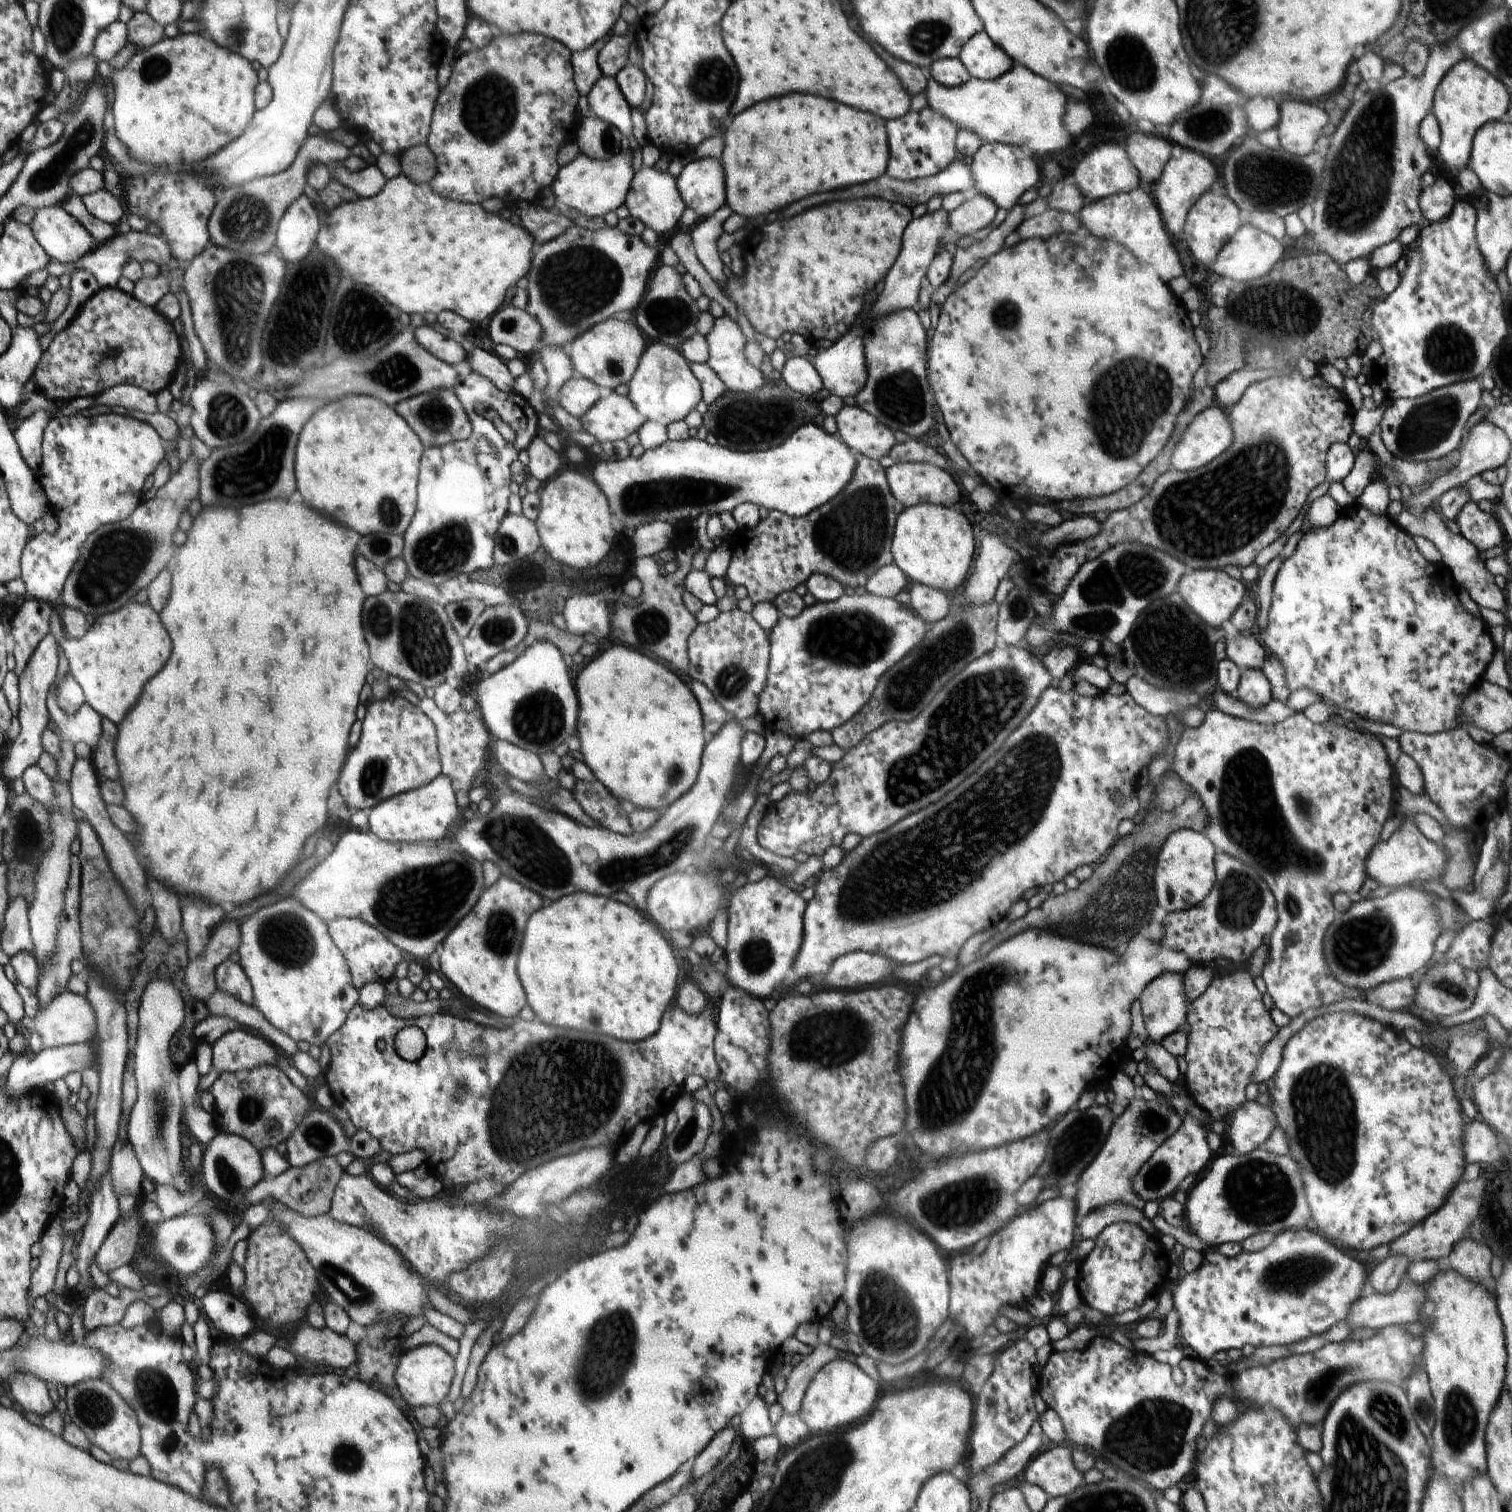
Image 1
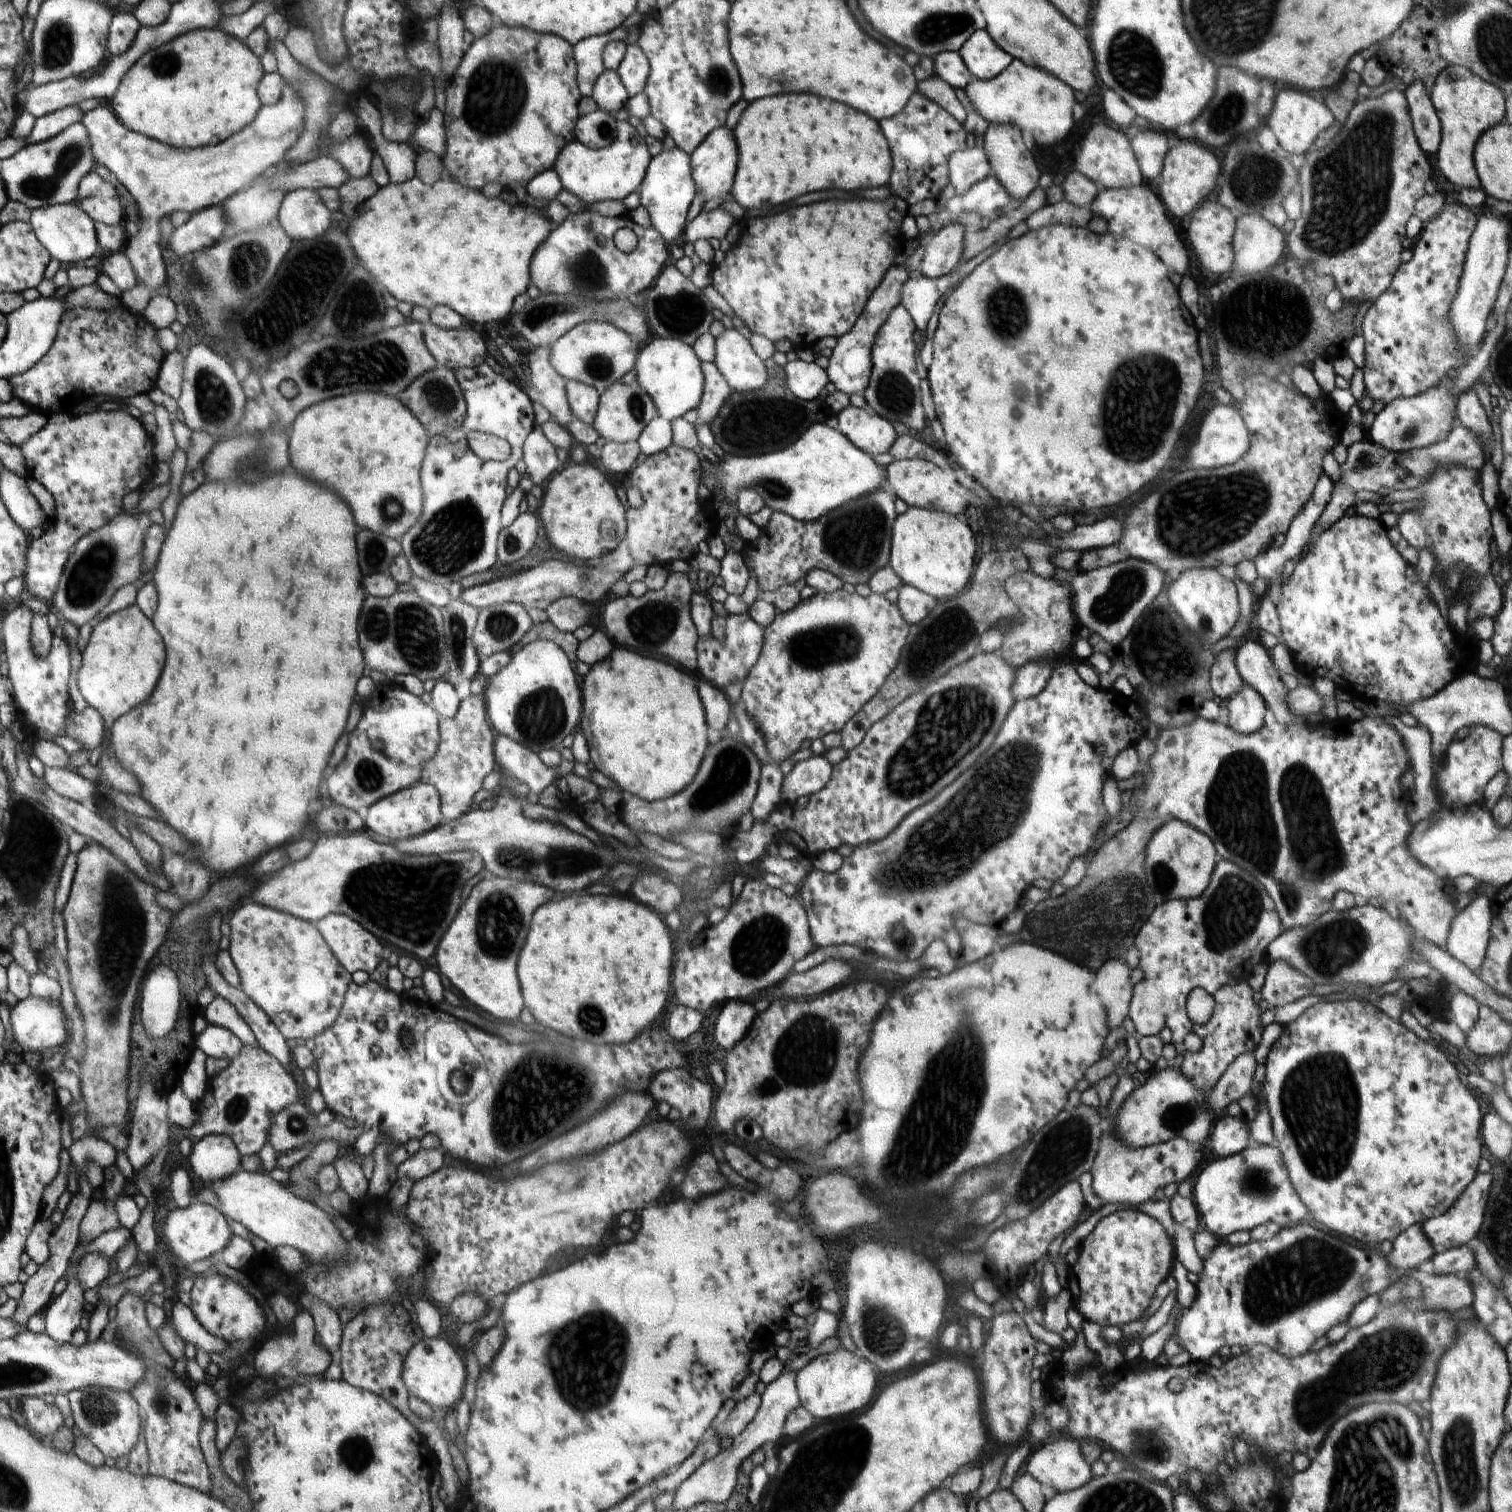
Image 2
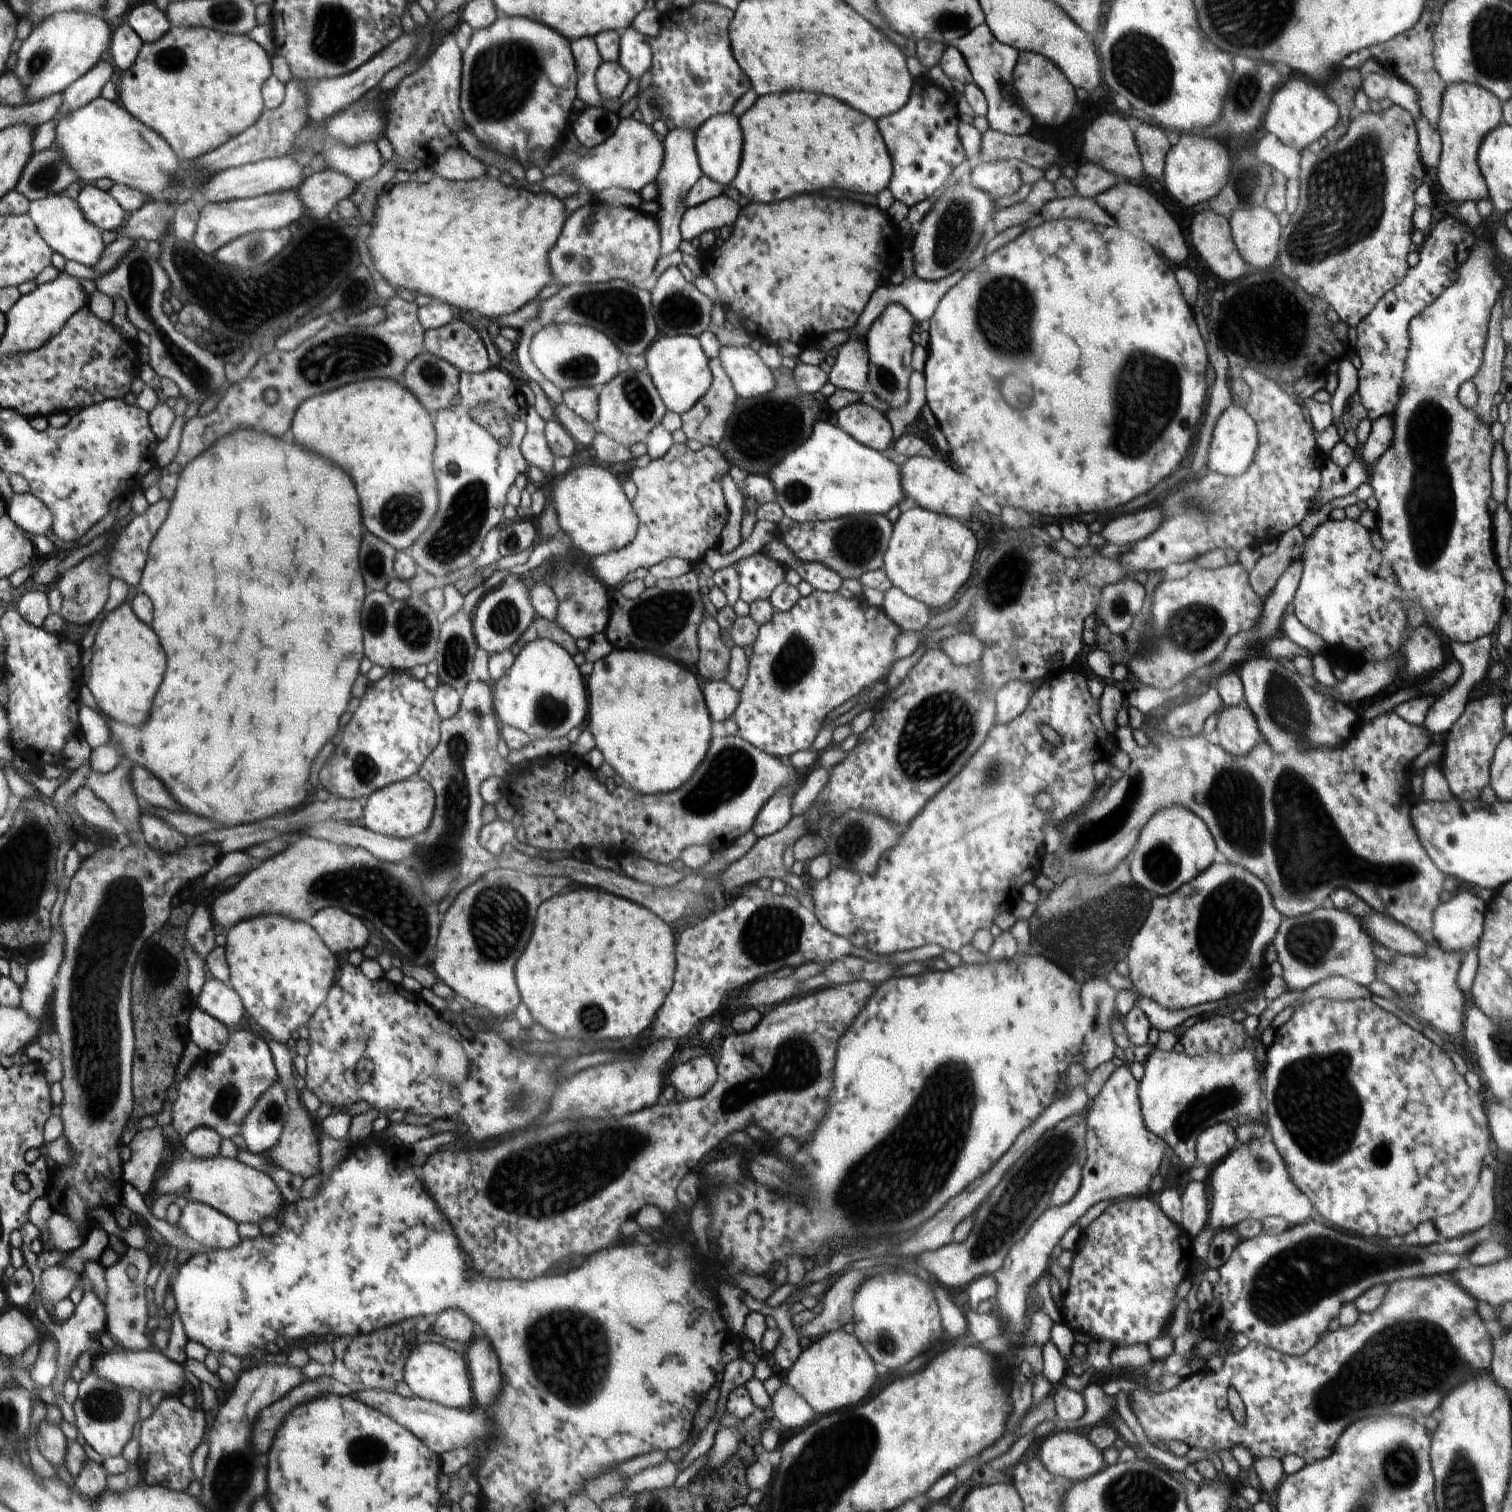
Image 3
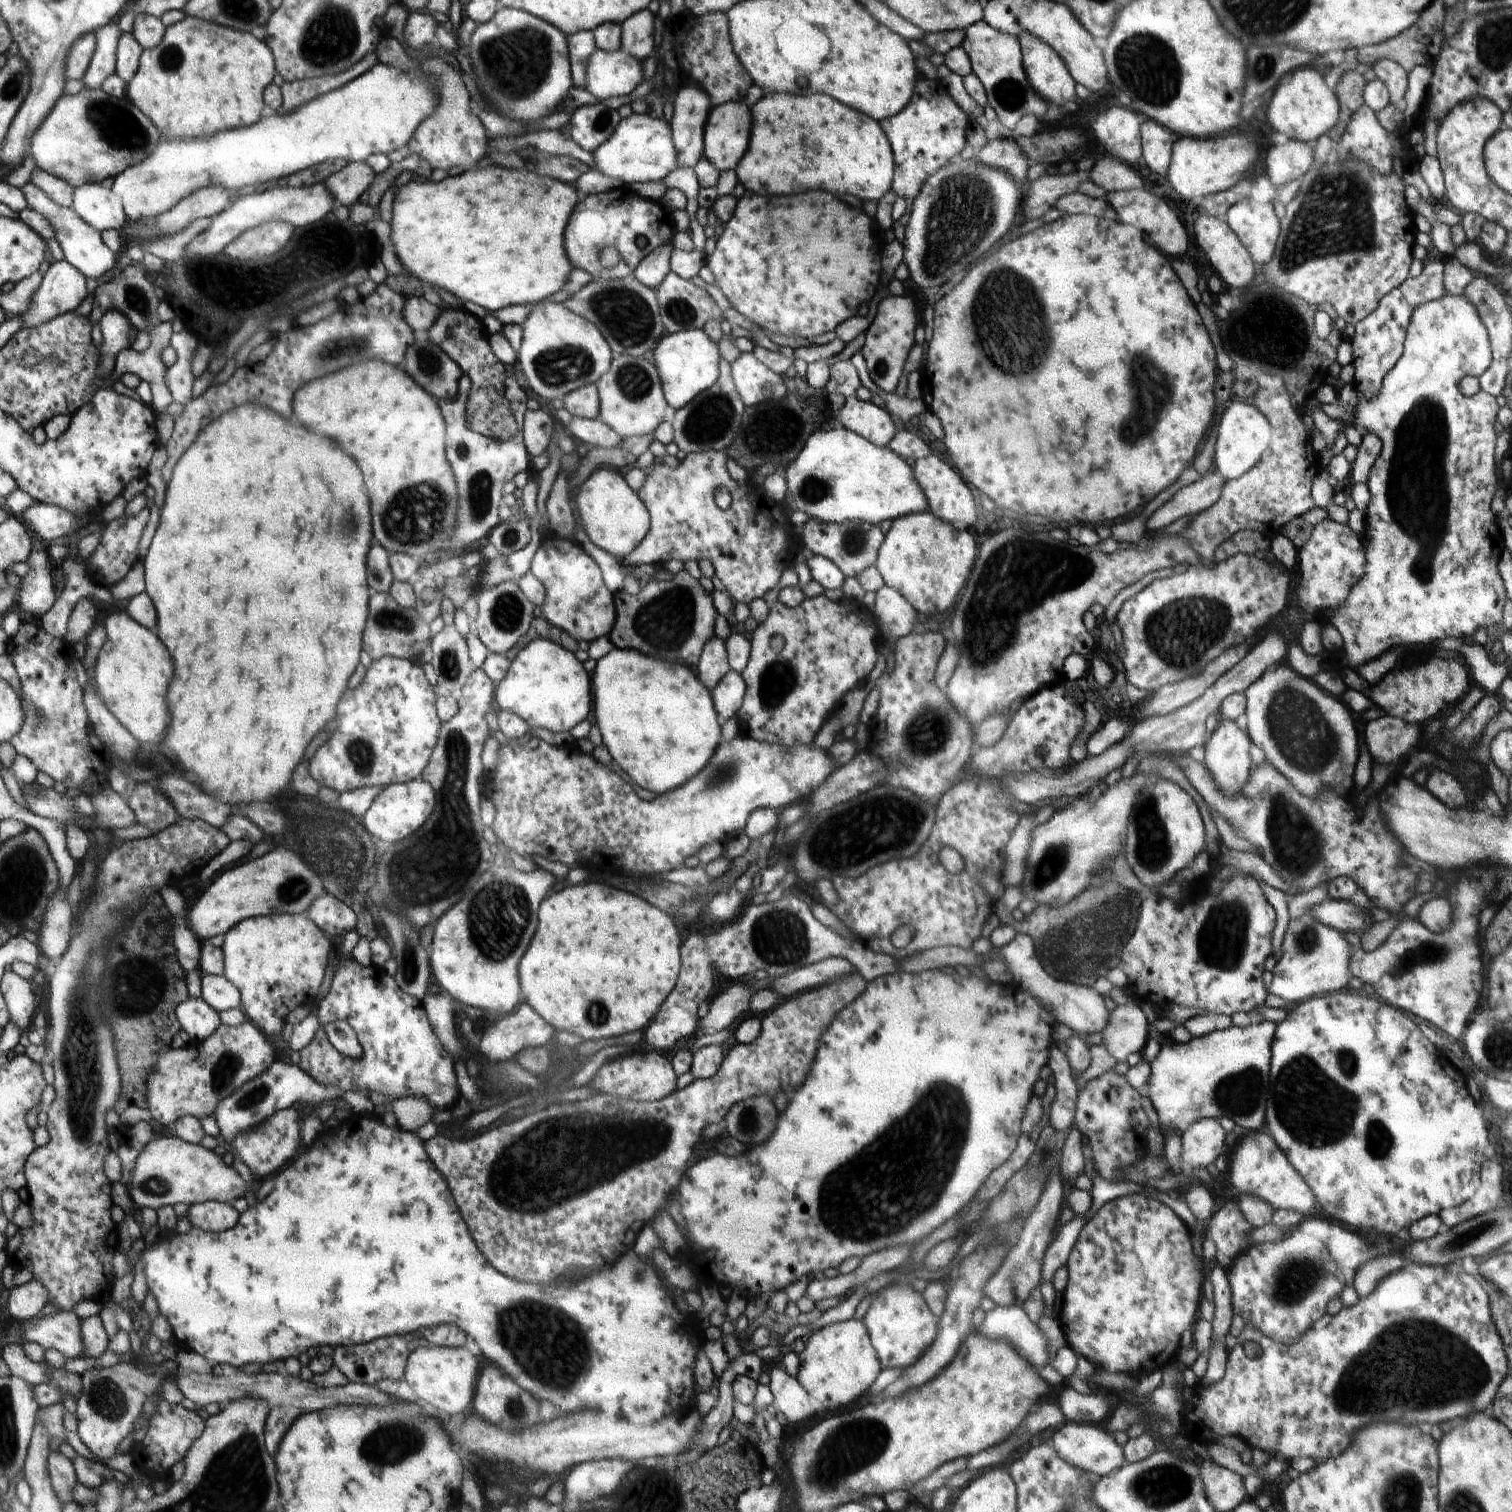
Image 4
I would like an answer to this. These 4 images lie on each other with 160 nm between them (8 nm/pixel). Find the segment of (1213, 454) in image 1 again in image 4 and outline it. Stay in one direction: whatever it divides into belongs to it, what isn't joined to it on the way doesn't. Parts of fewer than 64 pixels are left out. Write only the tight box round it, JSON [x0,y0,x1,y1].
[1213,402,1272,481]

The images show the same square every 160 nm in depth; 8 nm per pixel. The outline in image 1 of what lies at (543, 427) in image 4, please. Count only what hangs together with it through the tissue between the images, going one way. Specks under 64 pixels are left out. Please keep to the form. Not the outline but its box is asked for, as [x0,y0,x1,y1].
[525,437,563,482]

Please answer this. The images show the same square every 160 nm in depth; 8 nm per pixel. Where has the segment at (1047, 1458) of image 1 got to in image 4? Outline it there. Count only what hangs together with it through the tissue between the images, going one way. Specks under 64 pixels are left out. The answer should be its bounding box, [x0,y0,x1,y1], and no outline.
[1052,1422,1126,1479]

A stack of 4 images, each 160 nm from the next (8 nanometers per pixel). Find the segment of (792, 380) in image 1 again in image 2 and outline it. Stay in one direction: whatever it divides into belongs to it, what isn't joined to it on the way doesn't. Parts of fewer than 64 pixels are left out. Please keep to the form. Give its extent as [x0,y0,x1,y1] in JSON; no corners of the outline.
[784,361,829,400]

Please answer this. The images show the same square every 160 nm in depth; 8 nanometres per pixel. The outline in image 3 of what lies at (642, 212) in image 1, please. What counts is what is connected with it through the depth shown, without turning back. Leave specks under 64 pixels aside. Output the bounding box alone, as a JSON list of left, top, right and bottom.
[655,127,703,255]

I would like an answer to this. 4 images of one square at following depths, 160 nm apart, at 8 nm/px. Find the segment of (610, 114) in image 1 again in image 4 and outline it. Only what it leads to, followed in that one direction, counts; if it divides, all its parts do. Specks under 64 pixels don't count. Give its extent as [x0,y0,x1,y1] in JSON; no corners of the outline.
[587,49,642,100]

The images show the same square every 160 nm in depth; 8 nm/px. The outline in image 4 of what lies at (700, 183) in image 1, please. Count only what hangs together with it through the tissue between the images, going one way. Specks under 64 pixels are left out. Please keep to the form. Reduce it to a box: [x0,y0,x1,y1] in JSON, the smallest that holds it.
[703,102,752,173]

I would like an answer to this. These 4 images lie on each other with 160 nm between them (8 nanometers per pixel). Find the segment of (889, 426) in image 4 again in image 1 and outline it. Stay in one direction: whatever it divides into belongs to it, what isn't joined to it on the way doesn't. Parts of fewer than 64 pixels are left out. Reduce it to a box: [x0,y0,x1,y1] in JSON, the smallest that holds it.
[835,405,894,461]

